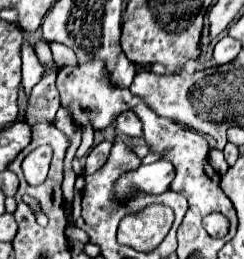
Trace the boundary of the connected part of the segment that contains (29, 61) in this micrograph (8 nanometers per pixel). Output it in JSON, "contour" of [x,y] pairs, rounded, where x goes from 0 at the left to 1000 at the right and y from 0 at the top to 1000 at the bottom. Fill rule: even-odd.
{"contour":[[[94,158],[94,174],[86,174],[86,236],[94,236],[94,344],[102,344],[111,382],[119,382],[127,344],[184,290],[184,259],[160,243],[160,228],[152,228],[135,181],[119,174],[119,158]]]}

